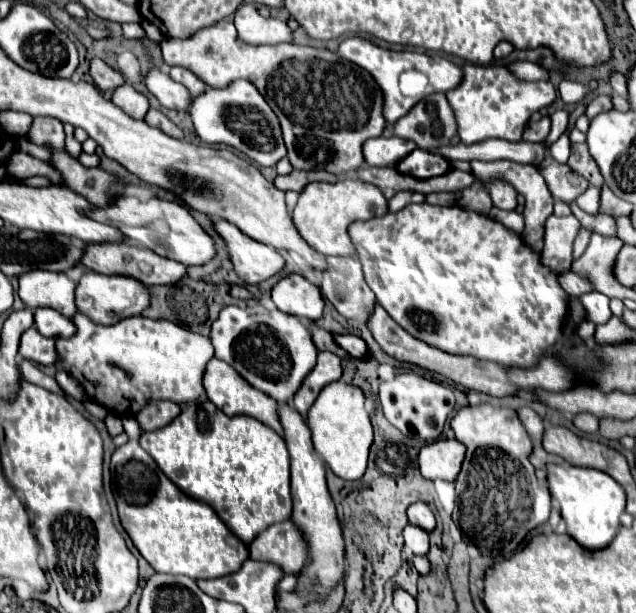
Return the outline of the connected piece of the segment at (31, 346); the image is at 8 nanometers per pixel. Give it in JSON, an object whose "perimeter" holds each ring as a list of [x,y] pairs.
{"perimeter":[[[28,328],[20,338],[20,356],[36,364],[54,364],[54,340]]]}

